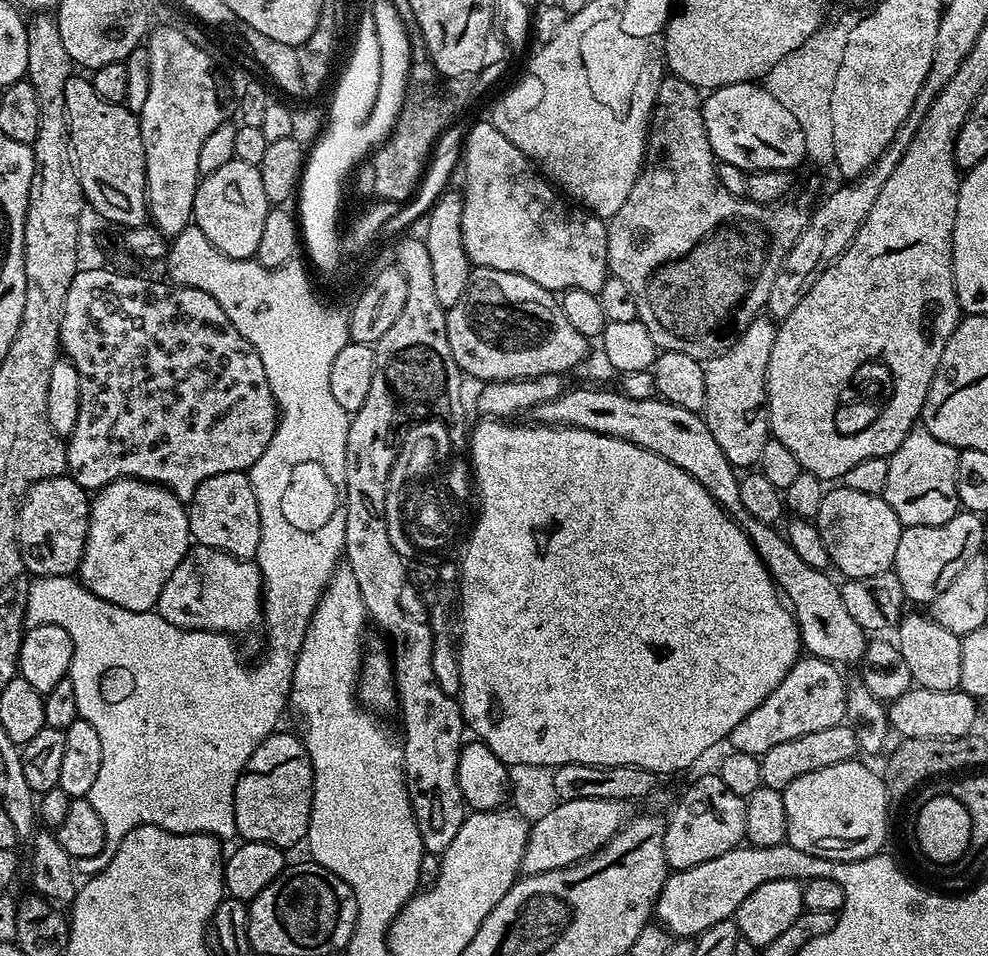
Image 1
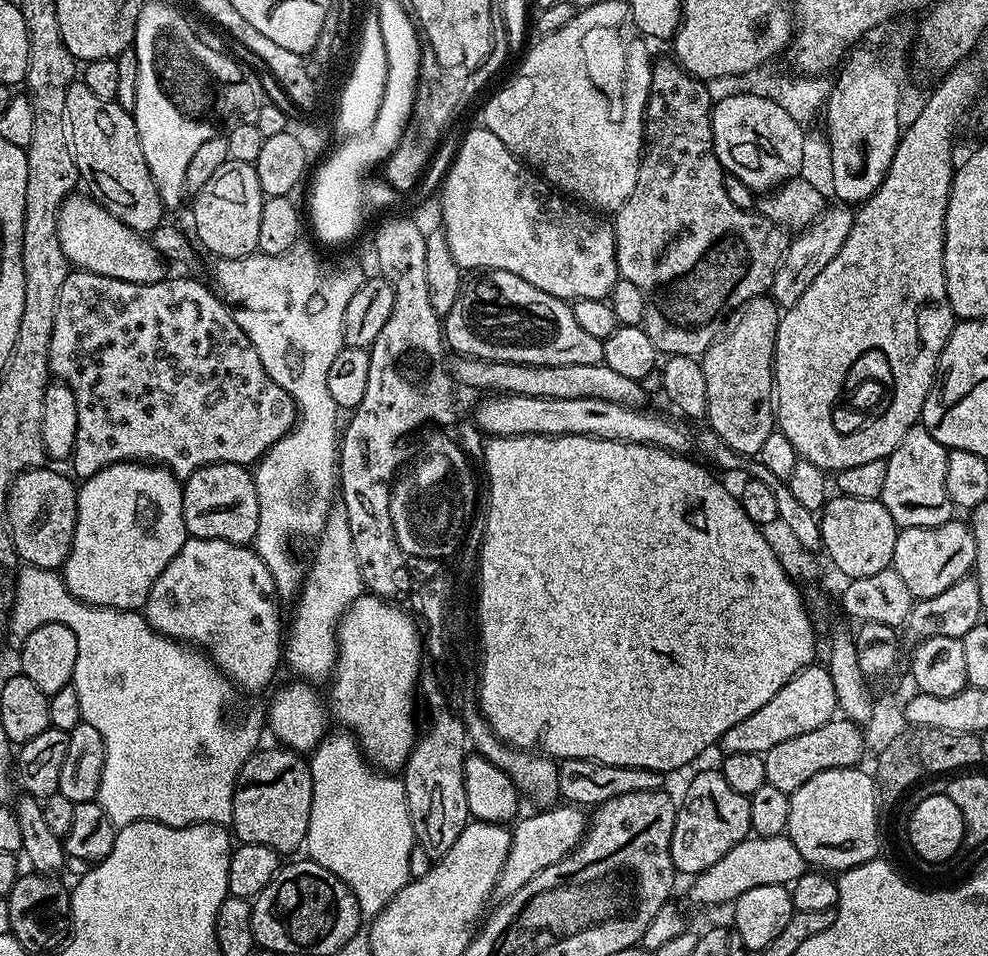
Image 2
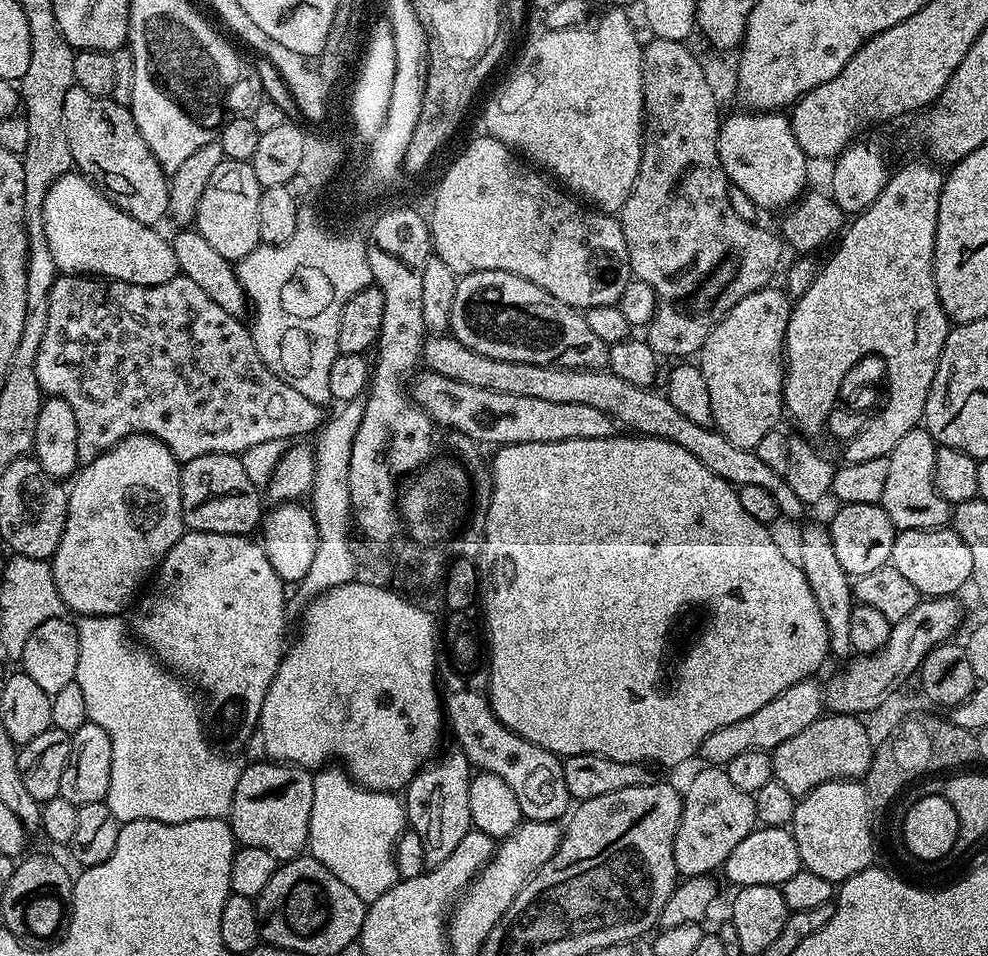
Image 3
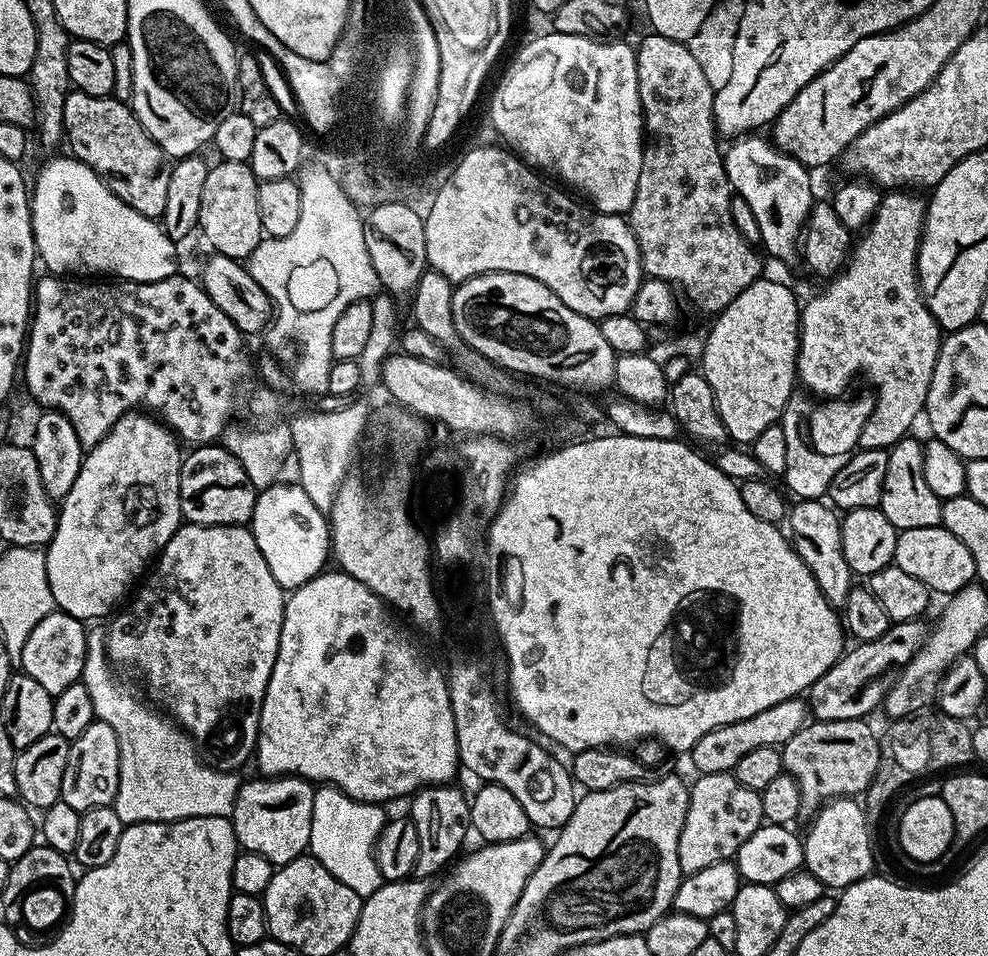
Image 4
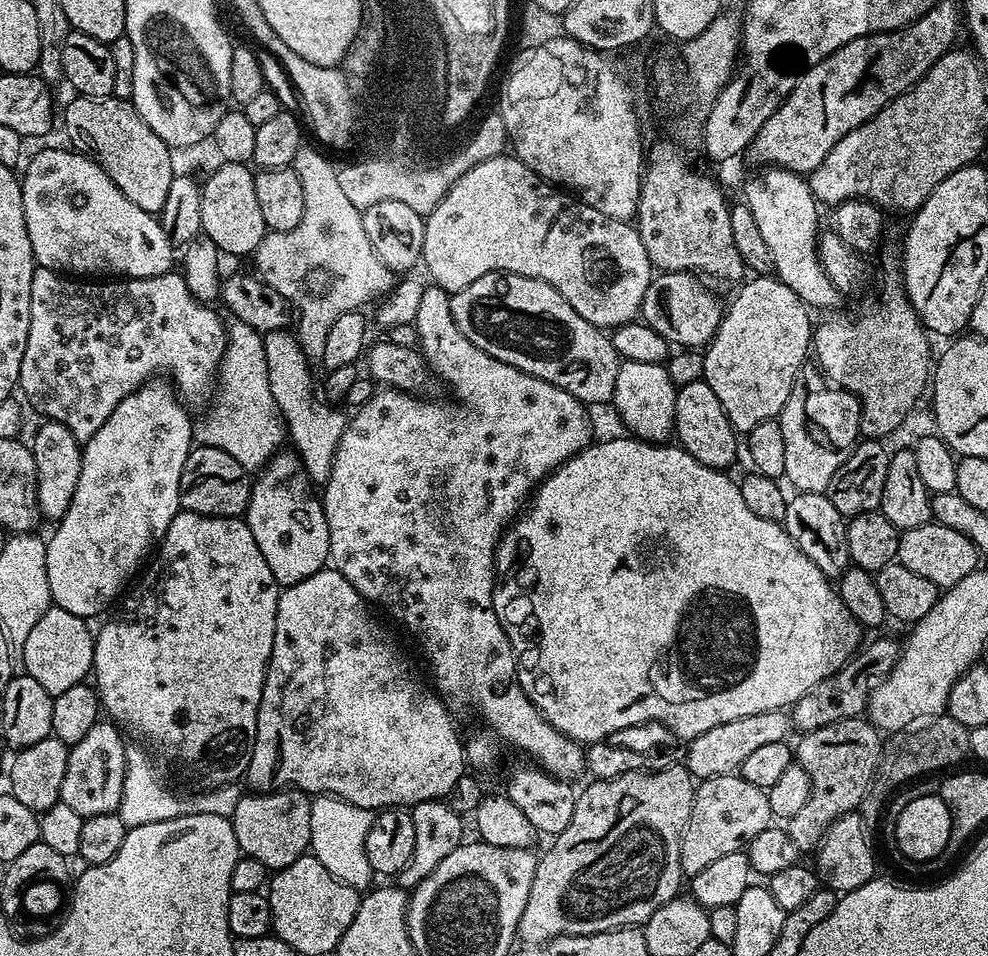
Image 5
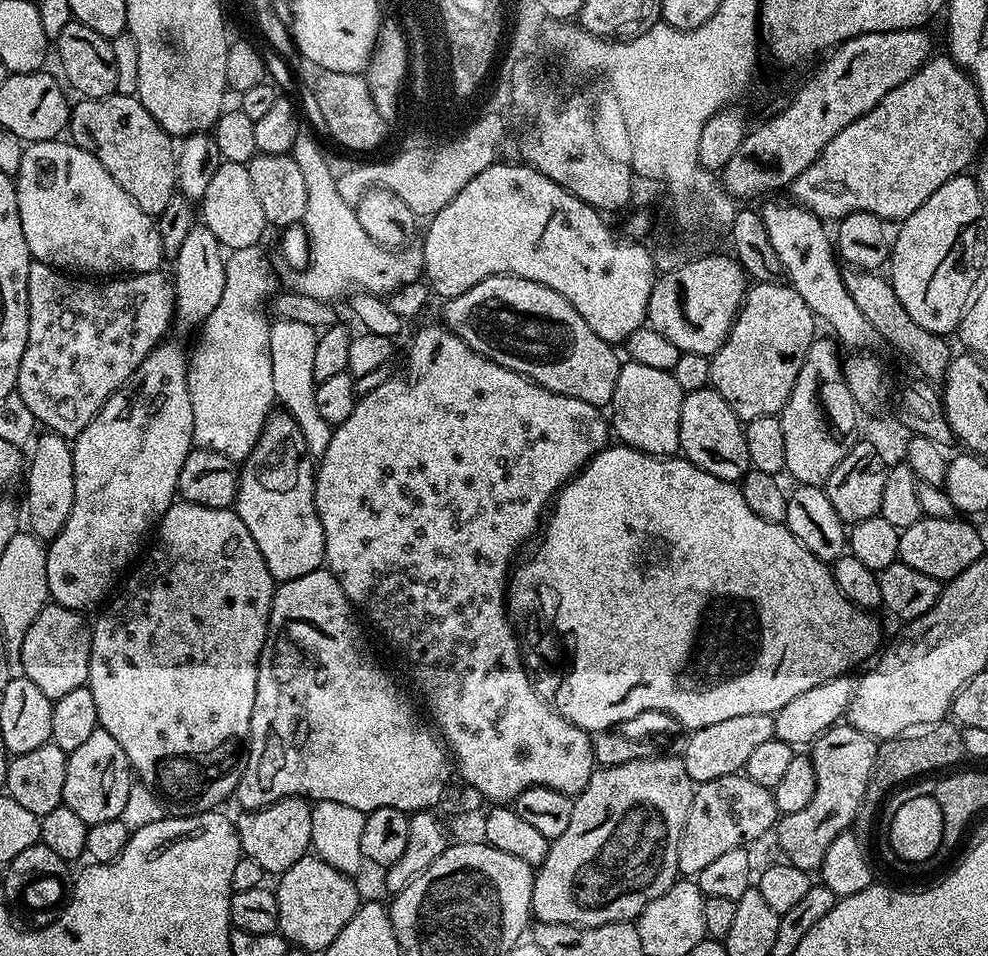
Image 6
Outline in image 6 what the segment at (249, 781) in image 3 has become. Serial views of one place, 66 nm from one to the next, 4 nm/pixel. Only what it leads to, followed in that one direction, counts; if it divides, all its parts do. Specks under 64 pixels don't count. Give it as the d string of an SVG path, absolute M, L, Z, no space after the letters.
M287 796L264 808L245 811L243 815L241 820L235 821L236 833L240 836L240 851L243 855L254 858L254 862L258 862L266 874L285 872L312 847L312 804L302 796Z

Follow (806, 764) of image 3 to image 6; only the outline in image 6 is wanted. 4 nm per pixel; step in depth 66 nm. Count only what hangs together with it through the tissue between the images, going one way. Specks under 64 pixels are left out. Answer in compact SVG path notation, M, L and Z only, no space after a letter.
M837 722L824 731L810 746L816 789L814 798L798 814L783 814L774 825L774 837L784 851L783 859L798 870L815 873L838 834L849 831L855 822L859 803L866 793L871 770L875 765L877 741L862 734L854 725Z

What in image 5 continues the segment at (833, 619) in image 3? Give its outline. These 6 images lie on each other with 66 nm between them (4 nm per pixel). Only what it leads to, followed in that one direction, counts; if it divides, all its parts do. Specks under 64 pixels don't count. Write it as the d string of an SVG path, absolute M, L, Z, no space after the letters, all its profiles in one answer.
M796 492L788 496L786 514L782 521L782 527L788 537L796 543L798 550L822 570L822 574L829 578L838 578L850 566L848 558L848 520L838 510L834 510L834 502L823 492Z

